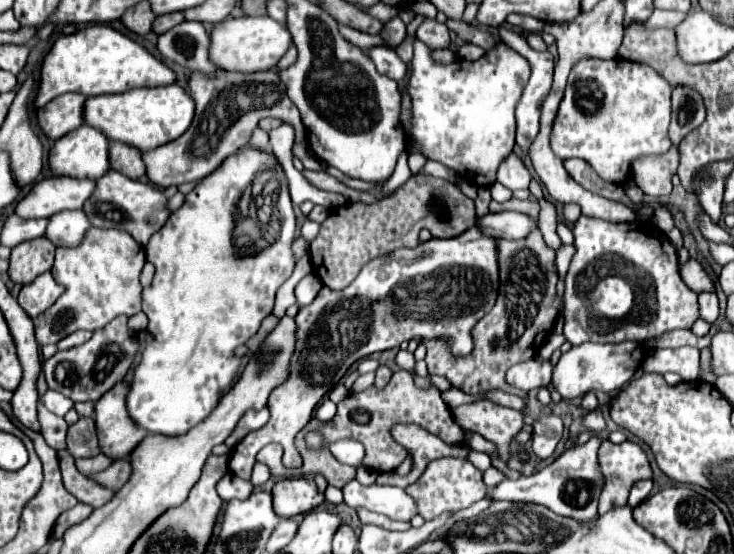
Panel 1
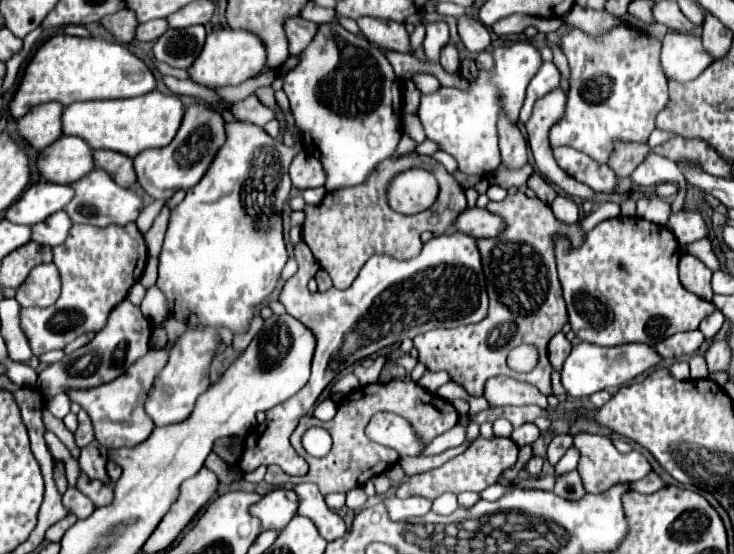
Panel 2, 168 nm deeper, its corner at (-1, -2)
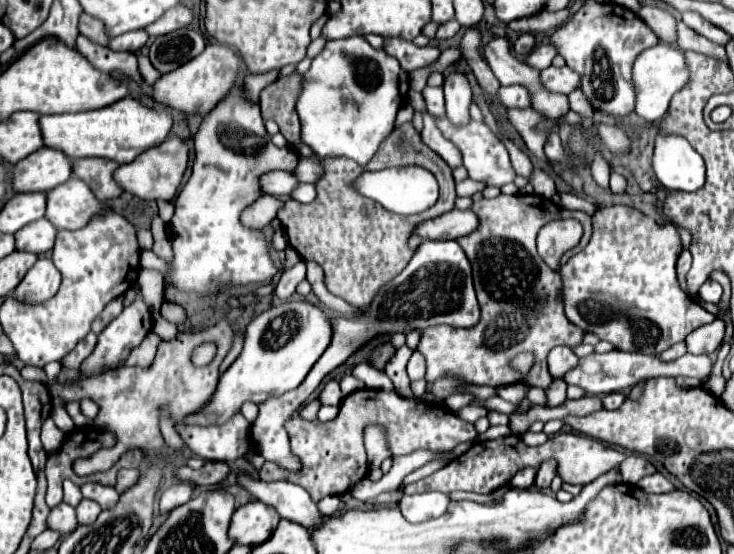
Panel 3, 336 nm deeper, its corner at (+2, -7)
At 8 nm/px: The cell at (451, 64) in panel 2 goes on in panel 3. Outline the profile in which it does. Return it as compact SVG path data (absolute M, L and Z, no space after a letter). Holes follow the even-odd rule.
M450 70L444 82L446 114L454 124L466 124L470 120L468 106L472 102L472 90L466 76L458 70Z

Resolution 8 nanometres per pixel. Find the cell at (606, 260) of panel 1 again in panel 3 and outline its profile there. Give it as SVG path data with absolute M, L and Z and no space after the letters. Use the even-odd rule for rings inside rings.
M610 206L600 208L592 216L592 238L590 244L570 258L568 264L560 266L560 256L574 248L582 238L582 226L576 220L556 220L552 224L546 224L538 232L538 254L544 258L544 262L556 270L562 276L562 294L564 294L564 312L572 324L576 324L584 334L596 334L600 340L610 342L616 350L626 352L640 352L640 318L642 318L642 352L648 352L652 356L660 356L666 348L672 344L684 340L692 330L698 326L704 326L712 322L716 316L702 308L702 304L694 298L690 298L676 280L676 260L682 252L680 236L676 228L666 222L658 224L652 218L644 216L640 210L630 206Z

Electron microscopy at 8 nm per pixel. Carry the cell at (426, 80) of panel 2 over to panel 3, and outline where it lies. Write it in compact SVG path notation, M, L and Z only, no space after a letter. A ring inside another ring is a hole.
M426 86L426 88L422 90L422 96L424 96L426 106L428 106L428 112L430 112L432 116L444 114L444 94L442 94L442 88Z

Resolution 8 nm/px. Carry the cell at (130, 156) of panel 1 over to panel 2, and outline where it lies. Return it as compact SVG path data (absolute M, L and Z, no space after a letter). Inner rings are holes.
M99 149L93 151L93 163L97 169L107 171L111 179L115 179L115 183L119 183L121 187L131 187L137 181L137 175L133 171L133 159L123 153Z

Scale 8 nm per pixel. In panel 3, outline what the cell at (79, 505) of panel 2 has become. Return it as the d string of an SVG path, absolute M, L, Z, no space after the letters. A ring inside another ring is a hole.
M62 502L62 504L58 504L58 506L54 506L54 508L50 510L48 528L58 530L60 534L68 534L68 532L72 532L76 526L78 526L76 508L72 508L70 504Z

